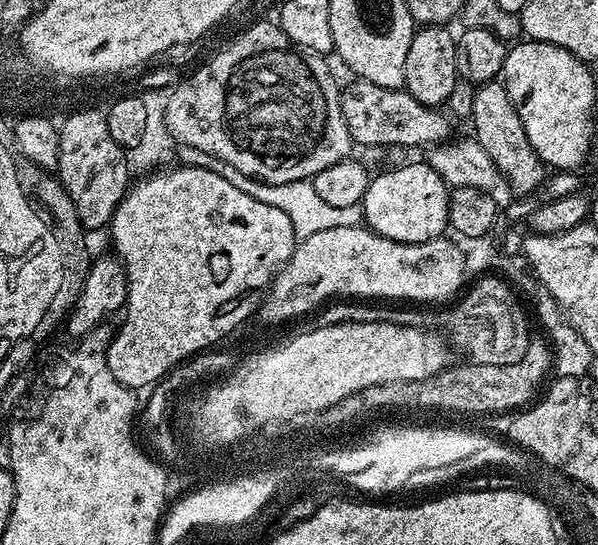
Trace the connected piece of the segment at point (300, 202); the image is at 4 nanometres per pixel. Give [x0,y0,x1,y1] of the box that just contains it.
[188,150,363,240]

